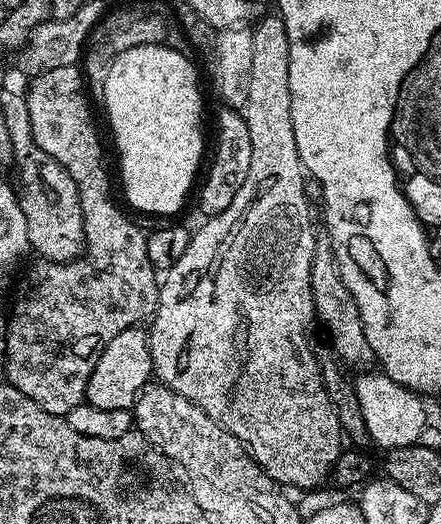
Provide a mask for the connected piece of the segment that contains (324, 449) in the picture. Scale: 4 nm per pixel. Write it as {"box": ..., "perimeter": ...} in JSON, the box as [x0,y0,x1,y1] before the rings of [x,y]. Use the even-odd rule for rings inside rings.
{"box":[148,16,344,489],"perimeter":[[[264,16],[252,28],[252,82],[248,82],[248,102],[244,109],[248,134],[252,134],[252,166],[248,166],[248,178],[244,178],[244,186],[240,186],[236,198],[232,198],[232,206],[222,212],[222,218],[220,214],[216,214],[202,222],[206,224],[200,225],[198,232],[196,228],[191,235],[188,250],[180,256],[180,262],[165,269],[158,289],[158,308],[148,324],[150,357],[154,363],[153,375],[157,383],[176,390],[184,398],[200,406],[200,410],[207,412],[221,428],[228,430],[228,434],[246,445],[250,455],[275,482],[287,489],[314,488],[325,476],[327,479],[328,469],[337,465],[338,455],[344,451],[344,433],[336,410],[332,410],[332,402],[328,402],[315,345],[310,345],[310,327],[316,324],[312,298],[312,262],[318,236],[314,232],[314,220],[310,217],[310,204],[306,201],[307,177],[304,175],[300,154],[296,150],[296,134],[292,130],[292,102],[288,90],[288,34],[284,30],[281,16]]]}

